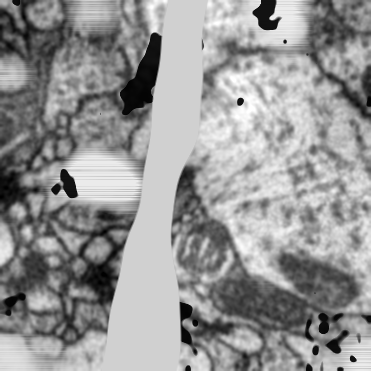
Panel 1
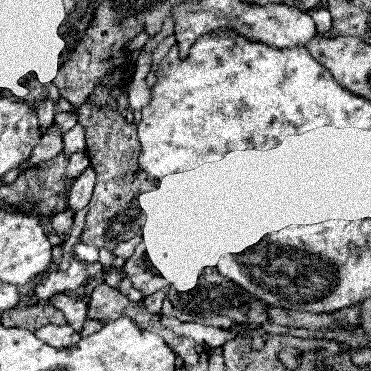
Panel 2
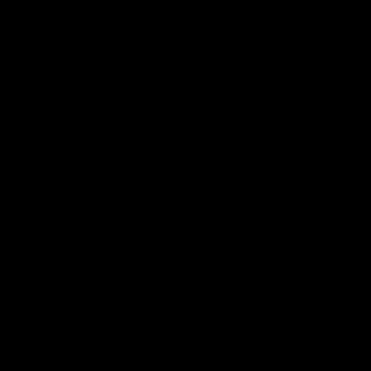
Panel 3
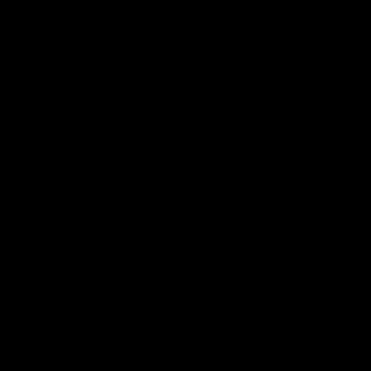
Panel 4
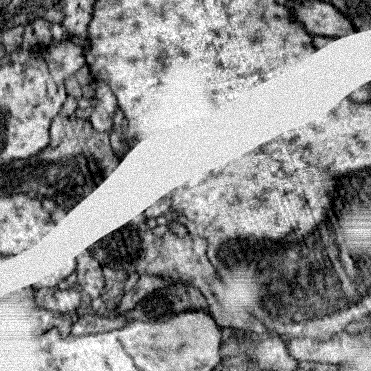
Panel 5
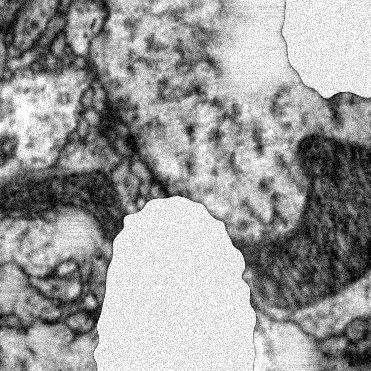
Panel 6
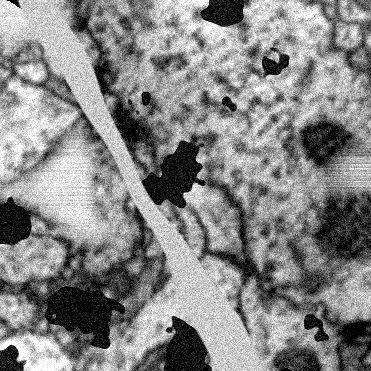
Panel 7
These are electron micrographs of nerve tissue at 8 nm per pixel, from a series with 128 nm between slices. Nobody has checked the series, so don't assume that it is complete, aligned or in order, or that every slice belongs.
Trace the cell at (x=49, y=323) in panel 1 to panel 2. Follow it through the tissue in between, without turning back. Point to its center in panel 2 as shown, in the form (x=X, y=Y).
(x=33, y=318)

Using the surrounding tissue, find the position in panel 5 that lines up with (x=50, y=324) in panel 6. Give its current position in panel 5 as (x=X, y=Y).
(x=55, y=333)

